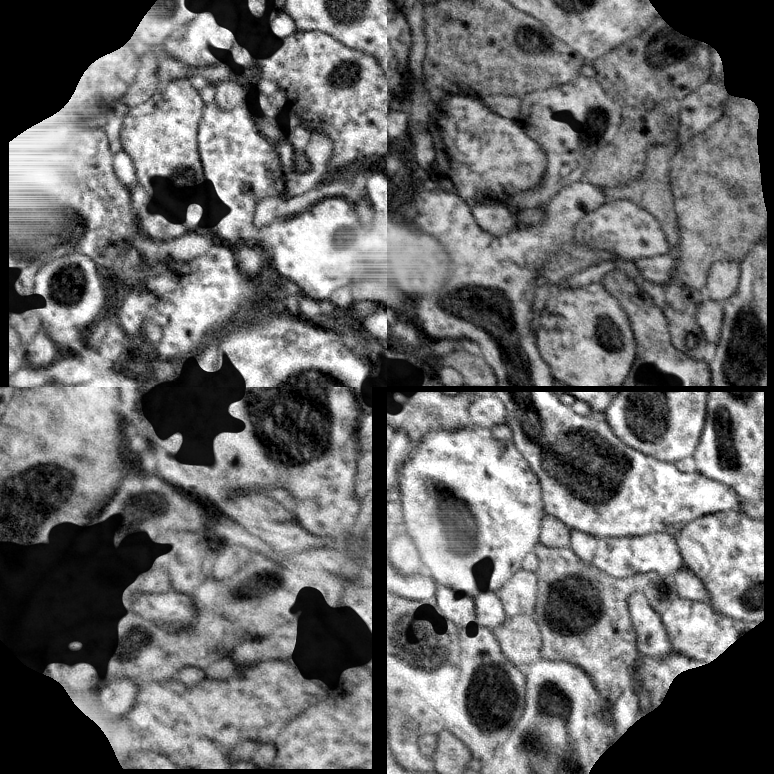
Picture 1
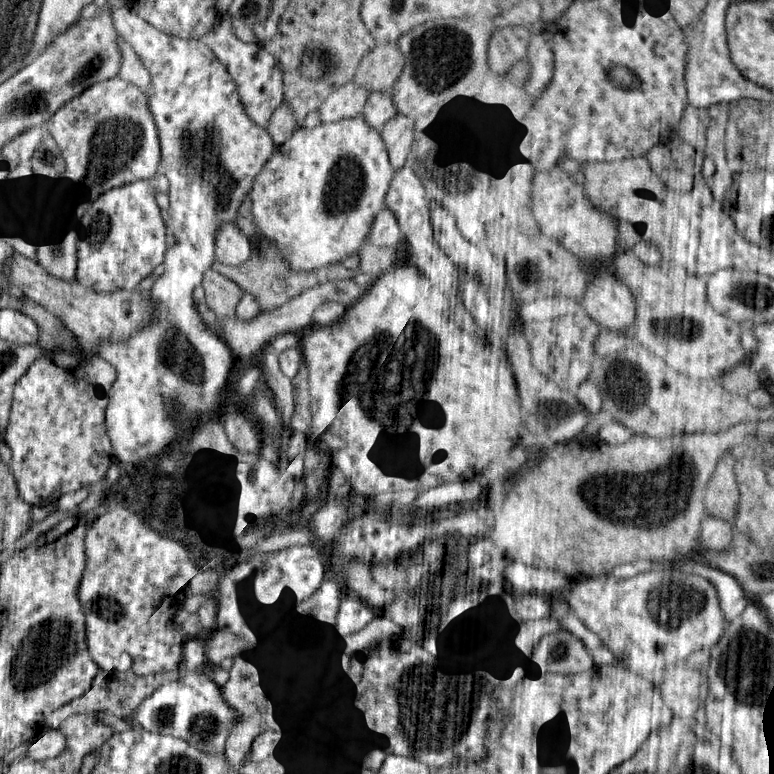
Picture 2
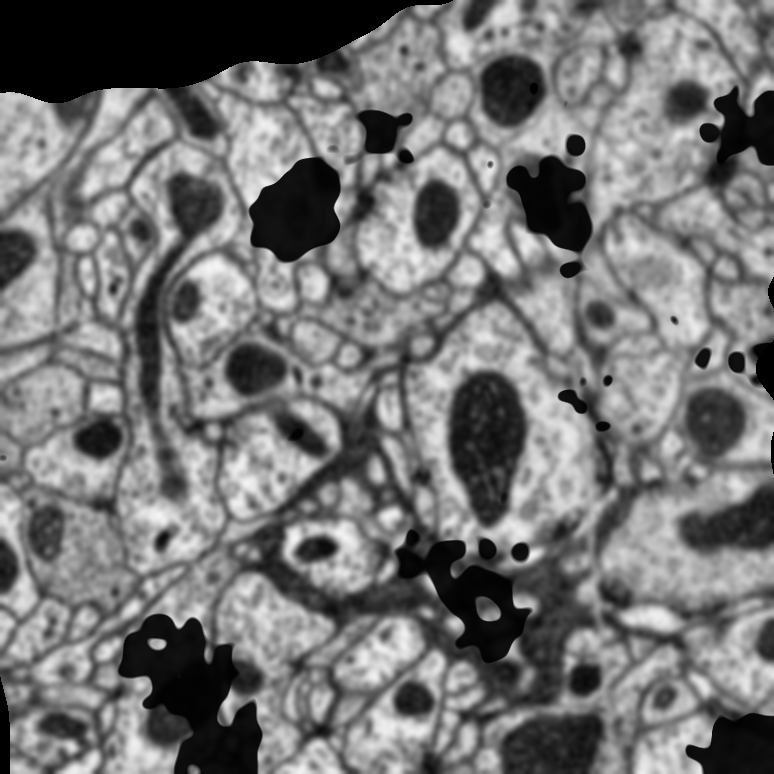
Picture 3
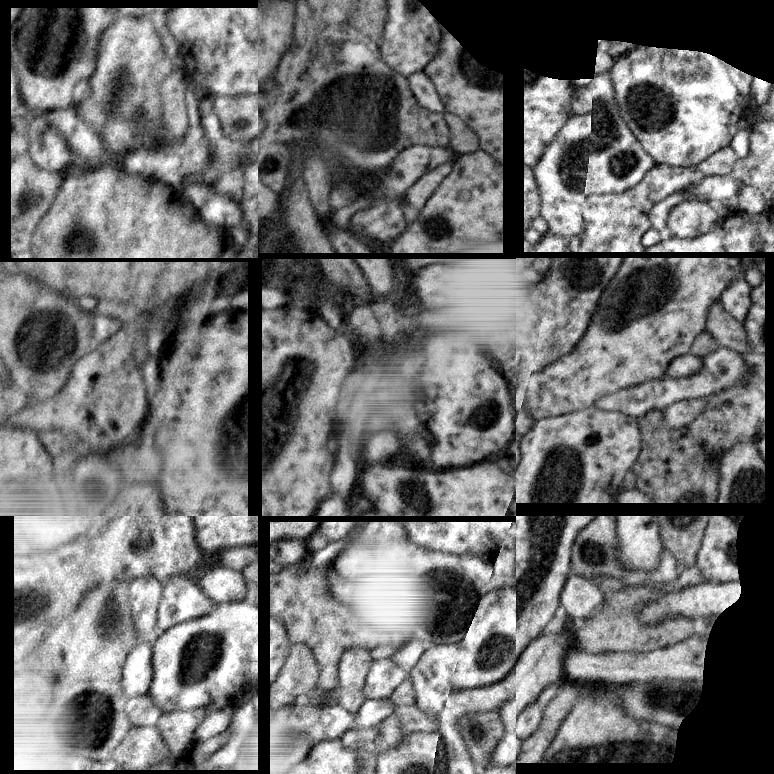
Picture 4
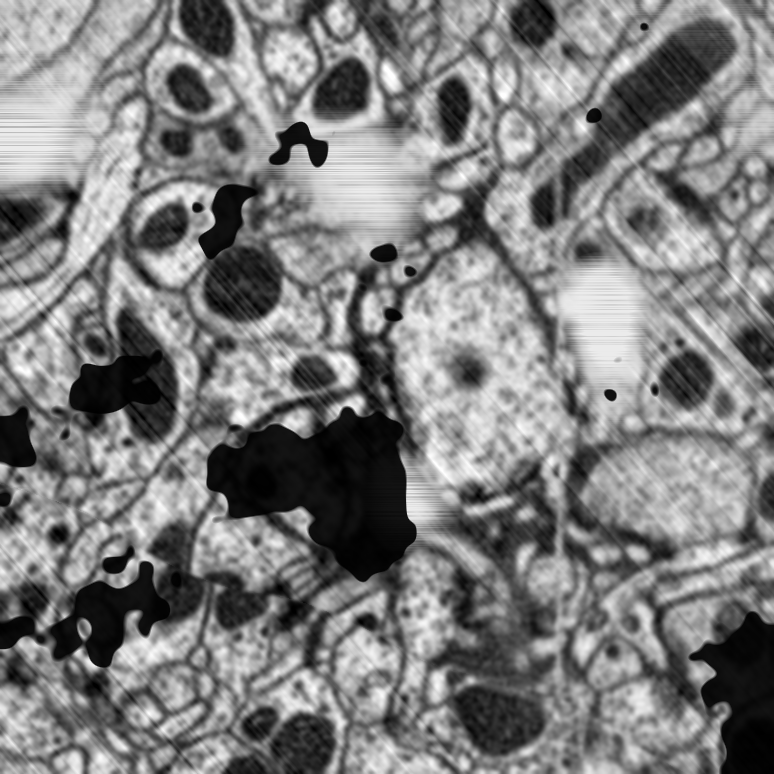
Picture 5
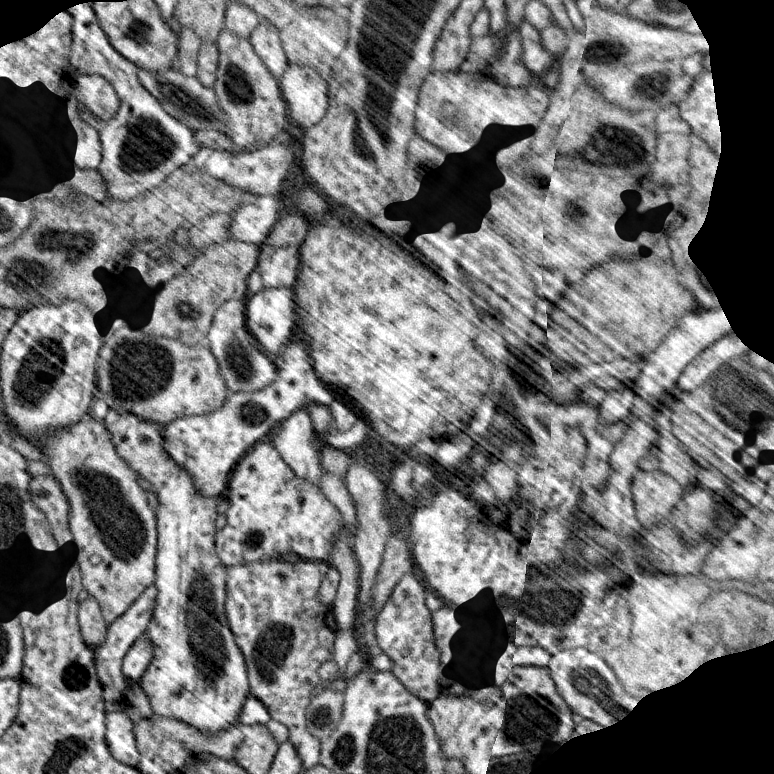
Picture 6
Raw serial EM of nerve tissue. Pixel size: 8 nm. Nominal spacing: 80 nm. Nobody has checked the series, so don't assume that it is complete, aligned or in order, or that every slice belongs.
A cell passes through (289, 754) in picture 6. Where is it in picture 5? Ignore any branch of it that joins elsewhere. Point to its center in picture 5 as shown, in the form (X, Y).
(168, 731)

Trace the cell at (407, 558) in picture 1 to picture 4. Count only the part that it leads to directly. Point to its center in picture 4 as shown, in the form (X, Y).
(223, 583)

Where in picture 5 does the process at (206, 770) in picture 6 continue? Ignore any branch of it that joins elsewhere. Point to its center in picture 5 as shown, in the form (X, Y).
(141, 713)

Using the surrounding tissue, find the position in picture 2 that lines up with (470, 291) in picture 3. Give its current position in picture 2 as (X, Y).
(383, 254)

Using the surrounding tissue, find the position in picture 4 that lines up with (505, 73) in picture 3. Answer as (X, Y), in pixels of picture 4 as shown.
(89, 738)

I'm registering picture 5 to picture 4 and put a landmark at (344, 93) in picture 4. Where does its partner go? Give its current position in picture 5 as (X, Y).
(528, 725)

